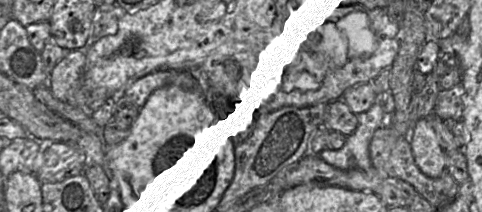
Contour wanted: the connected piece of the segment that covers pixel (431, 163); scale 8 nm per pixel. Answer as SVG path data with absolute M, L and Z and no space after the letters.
M429 118L411 121L409 143L415 163L422 173L430 178L439 177L446 169L446 155Z

